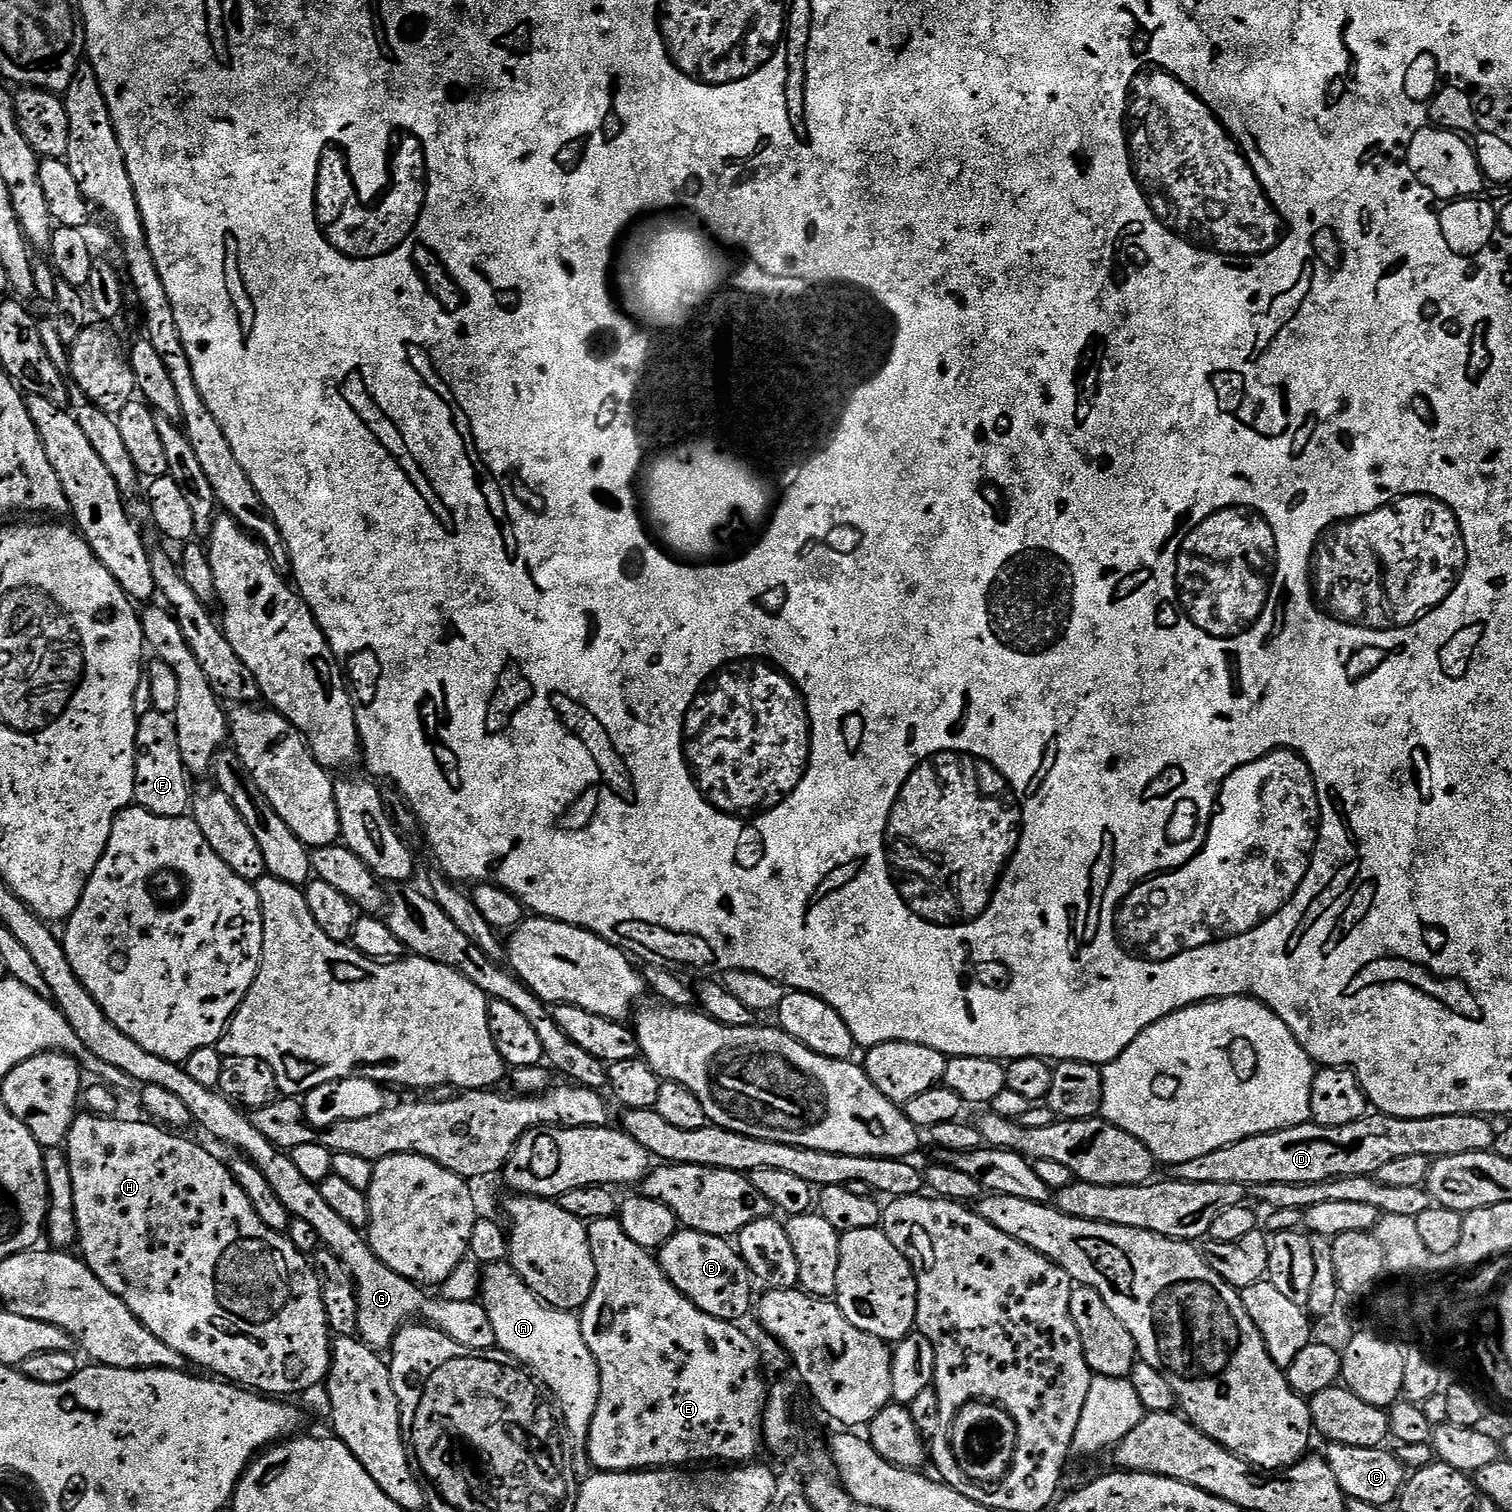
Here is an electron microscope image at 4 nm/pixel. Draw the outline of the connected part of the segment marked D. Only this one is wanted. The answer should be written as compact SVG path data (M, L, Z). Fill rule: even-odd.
M1369 1114L1358 1122L1350 1122L1346 1126L1322 1126L1315 1122L1299 1124L1293 1128L1283 1128L1277 1132L1267 1132L1246 1138L1242 1142L1234 1142L1230 1146L1222 1146L1222 1150L1213 1150L1203 1158L1194 1158L1190 1162L1173 1164L1170 1168L1171 1179L1182 1182L1226 1182L1227 1184L1269 1184L1270 1182L1286 1182L1287 1184L1313 1184L1351 1176L1375 1176L1386 1162L1394 1158L1406 1158L1410 1154L1422 1154L1429 1158L1439 1158L1450 1154L1470 1154L1471 1152L1487 1152L1495 1145L1497 1125L1491 1124L1487 1115L1446 1114L1430 1118L1398 1118L1383 1114Z

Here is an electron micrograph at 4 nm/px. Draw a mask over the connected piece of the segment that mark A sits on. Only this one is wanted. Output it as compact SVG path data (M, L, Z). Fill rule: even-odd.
M511 1263L490 1264L482 1272L482 1303L494 1322L497 1345L521 1365L527 1366L542 1381L543 1387L554 1397L562 1417L563 1427L580 1442L587 1441L588 1427L600 1397L600 1371L586 1338L582 1338L580 1317L575 1311L550 1308L541 1302L524 1284L524 1279L512 1269Z

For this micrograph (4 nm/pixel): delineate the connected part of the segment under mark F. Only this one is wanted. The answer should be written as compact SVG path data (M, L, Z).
M153 711L139 717L136 725L135 803L159 816L184 816L194 803L194 791L188 785L188 776L190 772L182 758L175 715Z

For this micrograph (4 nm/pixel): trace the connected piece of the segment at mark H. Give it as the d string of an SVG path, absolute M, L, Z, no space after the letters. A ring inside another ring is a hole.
M97 1114L77 1115L68 1131L68 1178L70 1181L70 1211L76 1216L76 1235L79 1255L98 1282L119 1298L128 1309L158 1338L166 1342L170 1350L178 1350L189 1365L197 1364L205 1373L239 1384L253 1392L267 1394L272 1398L296 1398L299 1392L308 1392L315 1384L323 1385L328 1378L328 1367L332 1364L333 1333L328 1326L328 1311L324 1305L324 1290L320 1278L310 1263L309 1257L298 1251L292 1241L282 1232L270 1230L258 1214L243 1186L236 1181L233 1169L227 1168L212 1152L200 1144L187 1140L184 1134L177 1134L156 1122L143 1124L140 1120L120 1120L116 1116Z

